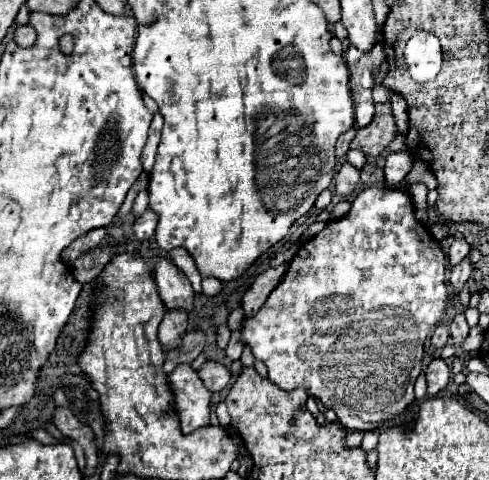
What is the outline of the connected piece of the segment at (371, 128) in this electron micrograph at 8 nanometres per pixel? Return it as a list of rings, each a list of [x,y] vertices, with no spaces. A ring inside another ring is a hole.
[[[376,104],[376,116],[366,128],[358,128],[356,138],[352,140],[350,148],[362,150],[366,156],[380,156],[384,148],[396,138],[398,128],[396,120],[392,114],[392,106],[386,104]]]

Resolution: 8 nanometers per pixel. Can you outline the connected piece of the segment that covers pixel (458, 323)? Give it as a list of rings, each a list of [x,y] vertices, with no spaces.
[[[458,314],[452,324],[450,324],[450,336],[452,336],[452,342],[454,346],[460,346],[464,342],[464,338],[468,336],[468,324],[466,324],[466,318],[464,314]]]

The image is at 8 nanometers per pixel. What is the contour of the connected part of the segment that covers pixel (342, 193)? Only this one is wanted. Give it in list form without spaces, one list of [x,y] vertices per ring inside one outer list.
[[[348,162],[342,164],[342,168],[336,174],[336,194],[342,200],[348,200],[354,194],[354,188],[358,182],[360,182],[360,170]]]

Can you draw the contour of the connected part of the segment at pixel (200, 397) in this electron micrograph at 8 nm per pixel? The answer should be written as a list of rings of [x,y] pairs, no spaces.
[[[180,364],[168,380],[174,392],[182,434],[210,426],[212,394],[204,388],[202,380],[198,380],[198,374],[190,368],[190,364]]]

